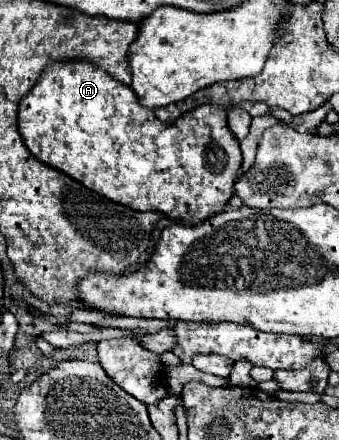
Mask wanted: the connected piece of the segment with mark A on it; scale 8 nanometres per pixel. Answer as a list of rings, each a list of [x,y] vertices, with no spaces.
[[[56,61],[52,63],[40,77],[40,83],[20,101],[20,111],[18,111],[18,129],[20,129],[20,135],[24,139],[24,145],[28,147],[28,151],[42,163],[66,173],[68,177],[76,179],[78,183],[82,183],[84,187],[88,187],[90,191],[114,201],[114,203],[120,203],[124,207],[130,207],[134,211],[158,211],[170,219],[176,219],[176,221],[182,221],[182,223],[202,223],[206,221],[210,215],[214,213],[220,213],[230,197],[234,195],[234,181],[236,177],[240,175],[240,167],[242,167],[242,153],[240,153],[240,143],[238,139],[230,133],[230,129],[226,127],[226,111],[220,107],[220,105],[202,105],[202,107],[196,107],[192,109],[190,113],[186,113],[184,117],[180,117],[178,121],[174,123],[164,123],[160,121],[152,109],[146,109],[138,103],[138,97],[136,93],[122,85],[120,81],[112,79],[106,71],[94,67],[92,63],[88,61]]]

